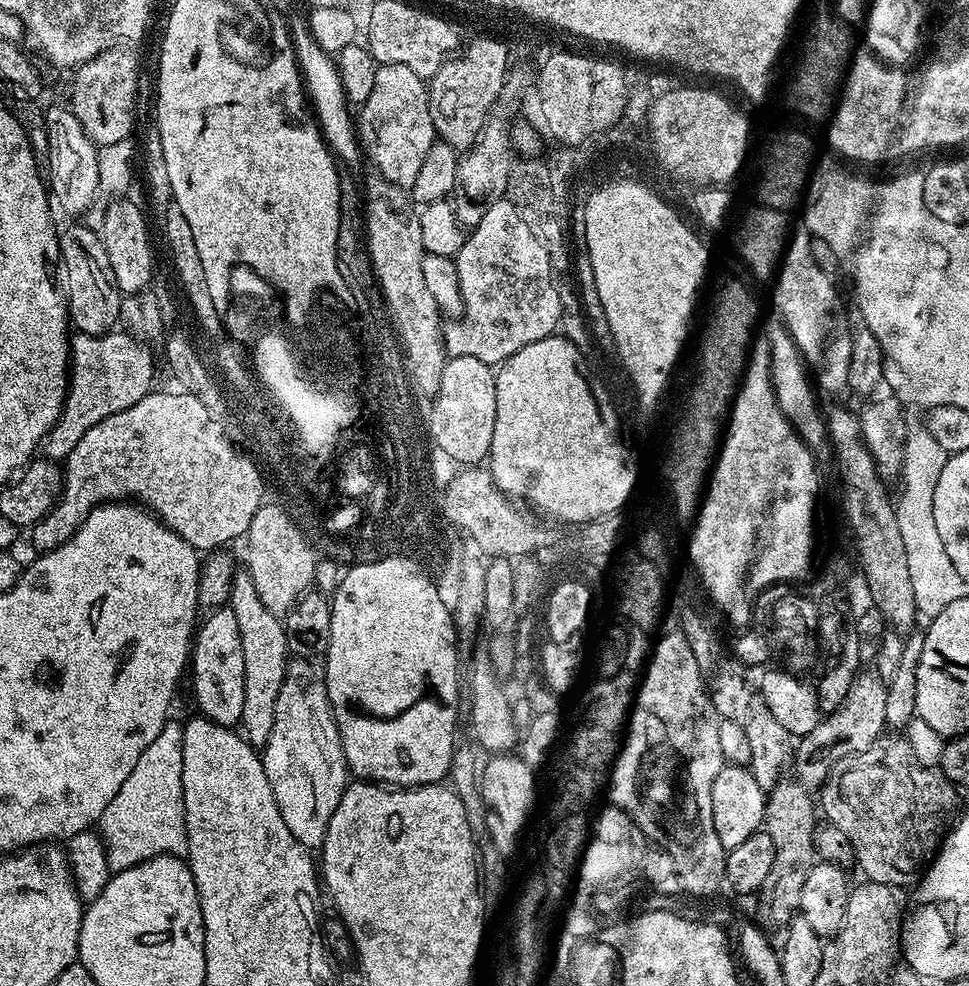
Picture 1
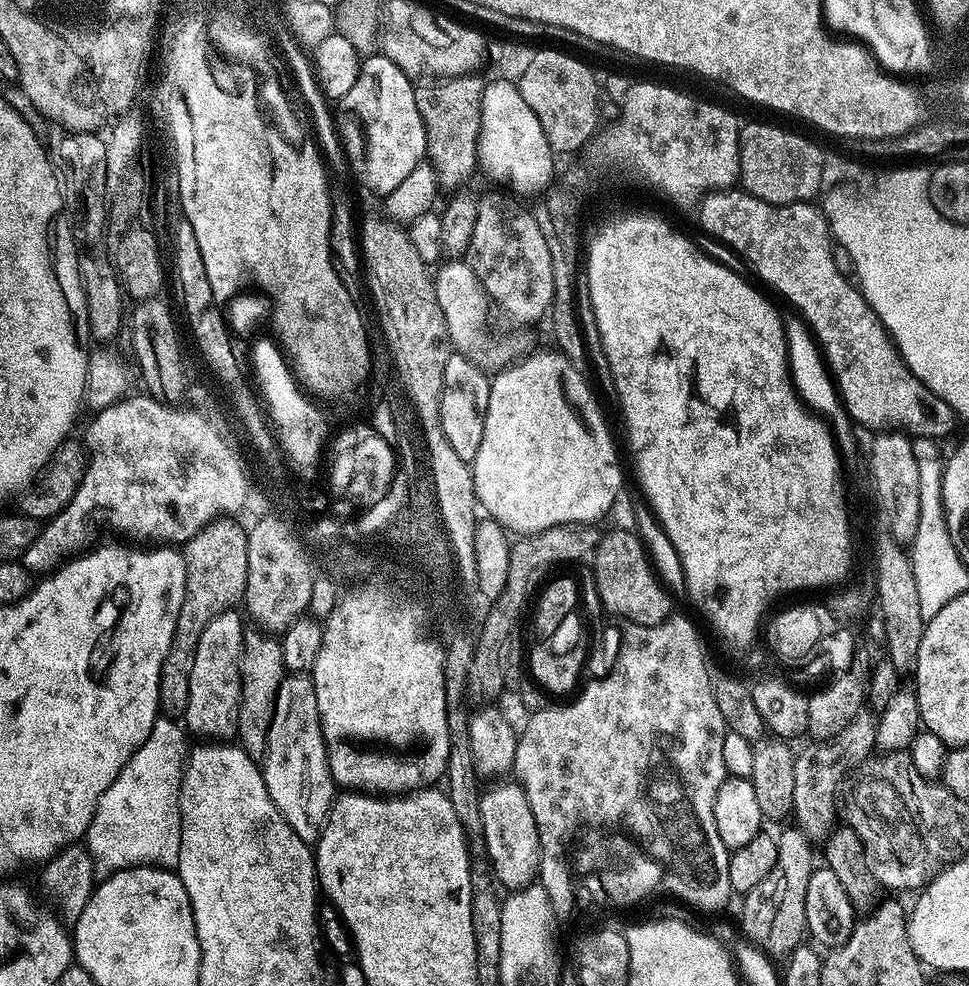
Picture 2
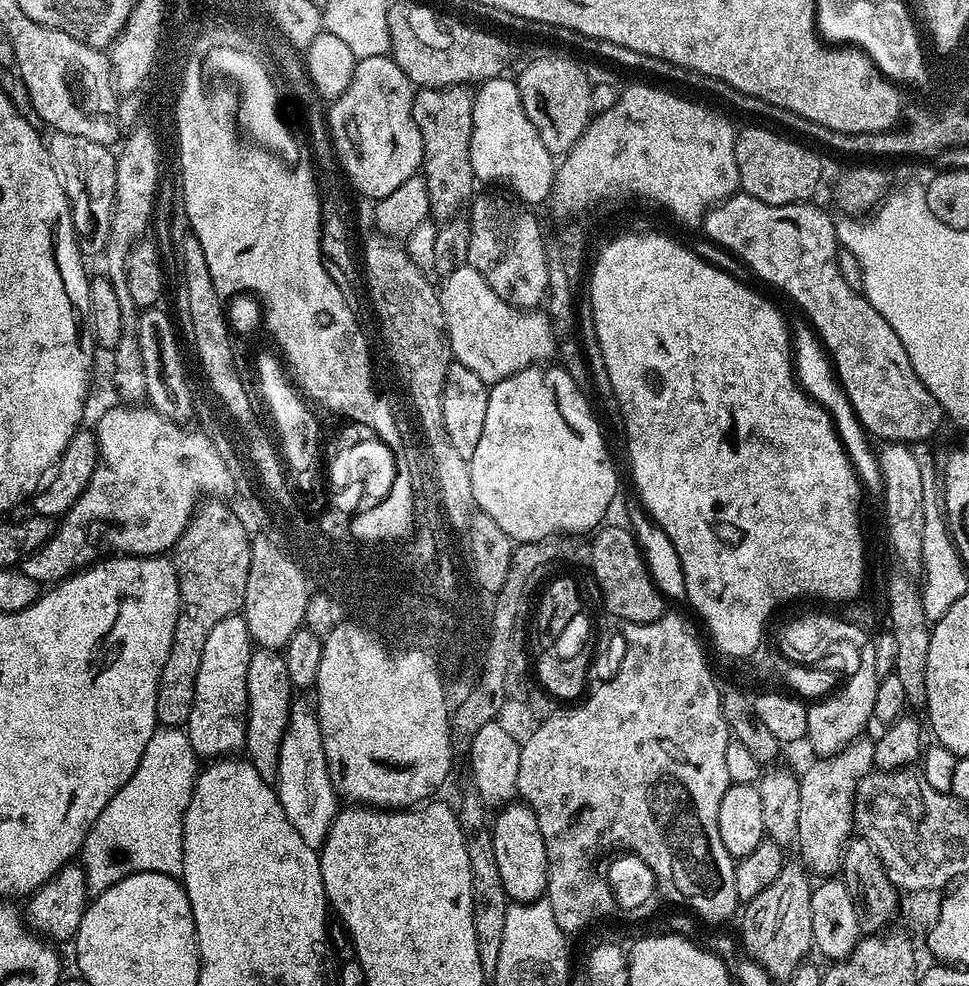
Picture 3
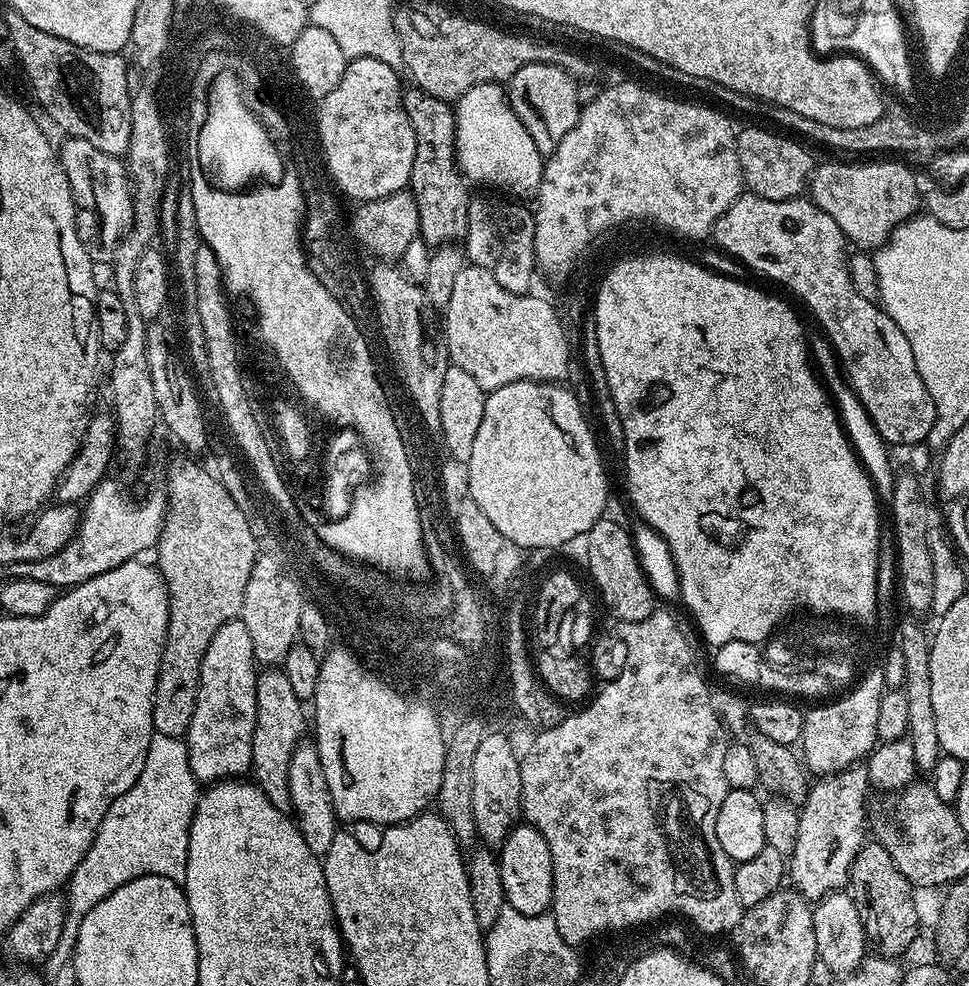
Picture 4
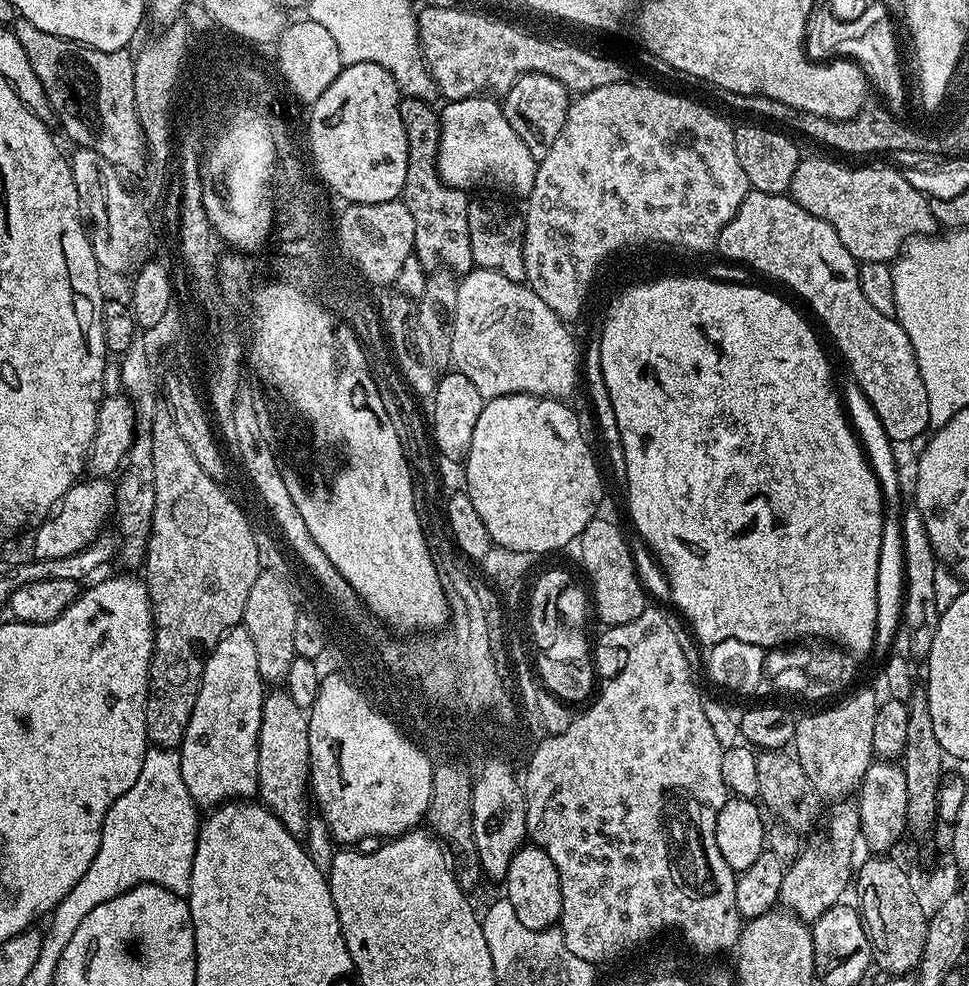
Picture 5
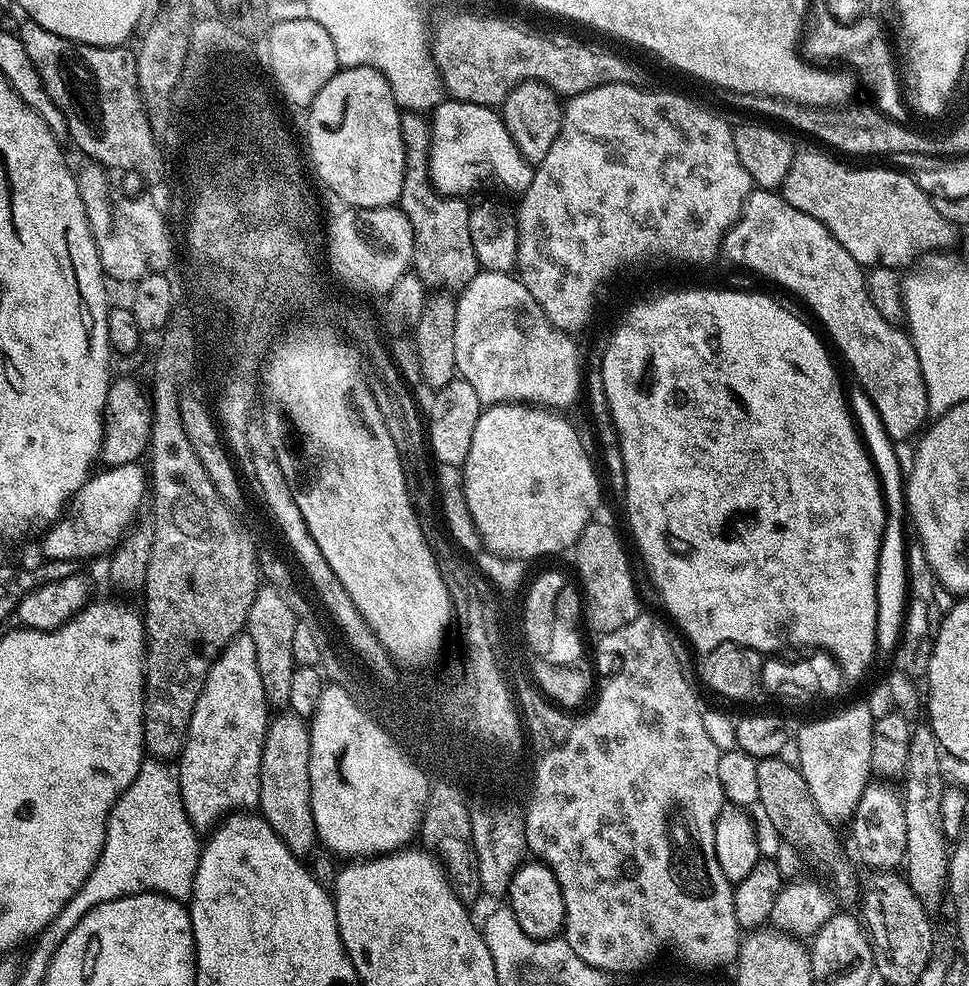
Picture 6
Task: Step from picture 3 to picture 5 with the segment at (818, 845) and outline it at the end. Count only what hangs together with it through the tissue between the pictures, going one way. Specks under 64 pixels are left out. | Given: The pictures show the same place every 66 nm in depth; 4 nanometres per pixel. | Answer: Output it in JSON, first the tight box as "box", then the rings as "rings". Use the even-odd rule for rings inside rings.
{"box":[780,802,860,922],"rings":[[[836,802],[828,816],[828,841],[821,848],[805,847],[794,863],[787,865],[780,891],[781,909],[794,912],[798,919],[815,922],[835,904],[841,903],[844,891],[849,891],[854,876],[852,847],[858,844],[860,834],[860,810],[855,803]]]}

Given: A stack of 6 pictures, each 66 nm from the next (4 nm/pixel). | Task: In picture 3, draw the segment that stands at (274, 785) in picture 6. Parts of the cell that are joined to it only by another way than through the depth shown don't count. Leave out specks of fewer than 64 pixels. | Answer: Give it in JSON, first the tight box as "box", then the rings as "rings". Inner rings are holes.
{"box":[246,647,294,778],"rings":[[[257,647],[246,670],[246,694],[248,695],[248,729],[246,730],[247,759],[266,778],[275,777],[278,766],[278,750],[284,730],[288,727],[288,710],[294,699],[294,689],[286,674],[286,662],[279,651]]]}

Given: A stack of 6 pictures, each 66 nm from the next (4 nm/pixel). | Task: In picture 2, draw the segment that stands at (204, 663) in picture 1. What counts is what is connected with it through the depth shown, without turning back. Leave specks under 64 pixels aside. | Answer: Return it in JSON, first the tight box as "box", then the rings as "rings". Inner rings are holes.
{"box":[182,610,246,742],"rings":[[[229,610],[218,614],[218,618],[214,618],[214,622],[206,626],[206,630],[202,630],[202,638],[198,638],[198,646],[194,650],[194,666],[190,670],[190,698],[188,709],[184,711],[182,717],[183,723],[189,733],[197,732],[200,738],[211,738],[216,742],[231,741],[238,730],[238,706],[242,698],[240,652],[244,648],[246,627],[245,621],[240,621],[238,613],[239,611]]]}

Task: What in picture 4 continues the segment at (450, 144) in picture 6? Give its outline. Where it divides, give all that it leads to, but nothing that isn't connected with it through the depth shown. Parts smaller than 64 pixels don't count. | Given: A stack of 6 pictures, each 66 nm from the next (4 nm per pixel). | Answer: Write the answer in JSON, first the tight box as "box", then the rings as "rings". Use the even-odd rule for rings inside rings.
{"box":[455,84,545,198],"rings":[[[476,84],[455,101],[456,162],[465,180],[501,188],[512,198],[535,197],[544,173],[545,157],[541,156],[534,138],[518,122],[508,101],[504,84]]]}

